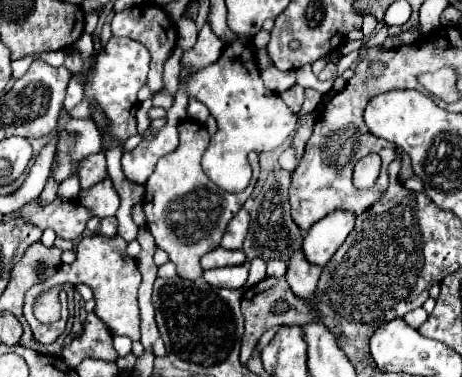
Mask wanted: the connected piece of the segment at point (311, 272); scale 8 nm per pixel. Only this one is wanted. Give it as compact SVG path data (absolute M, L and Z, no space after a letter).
M303 250L293 252L293 258L289 258L287 274L285 276L287 276L287 282L289 282L291 290L297 296L301 296L305 300L311 300L313 294L315 294L315 288L317 288L319 274L321 274L321 266L309 264L305 260Z

